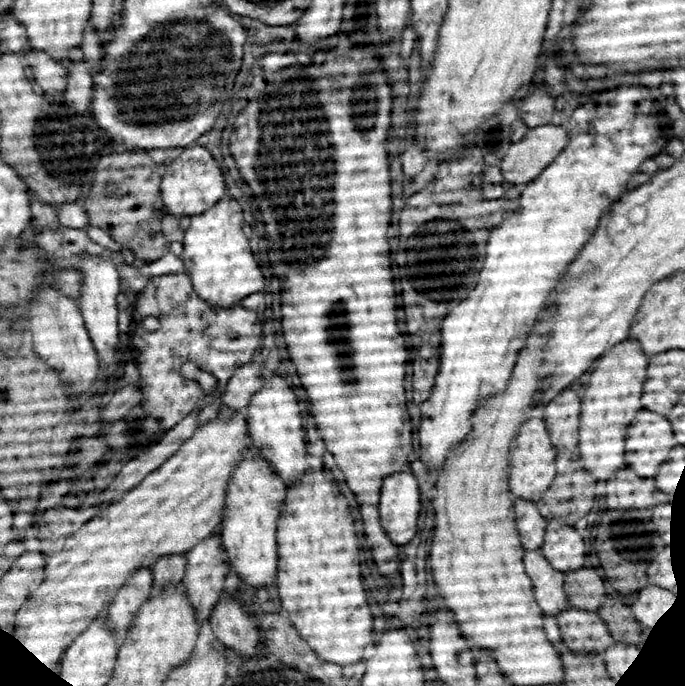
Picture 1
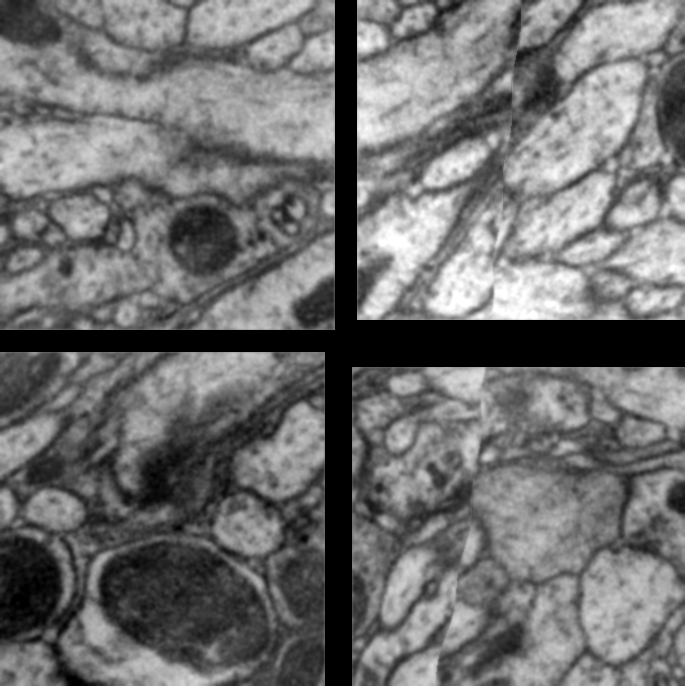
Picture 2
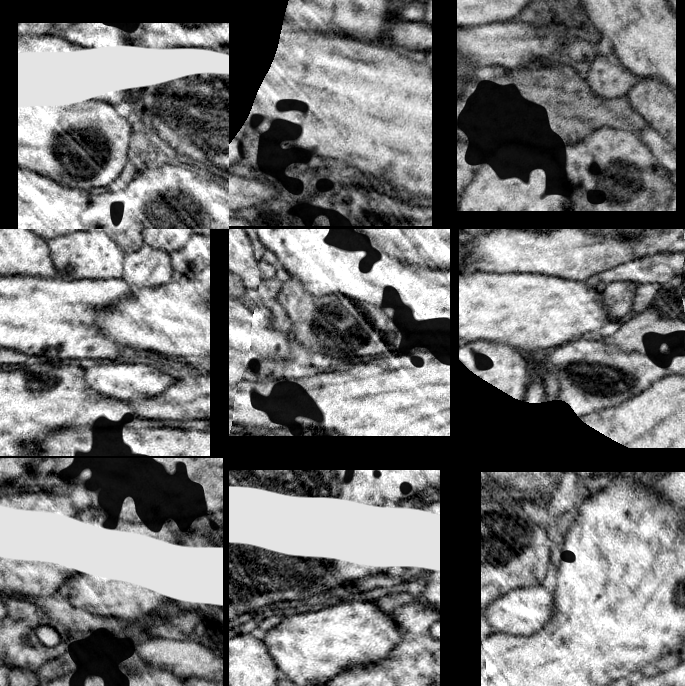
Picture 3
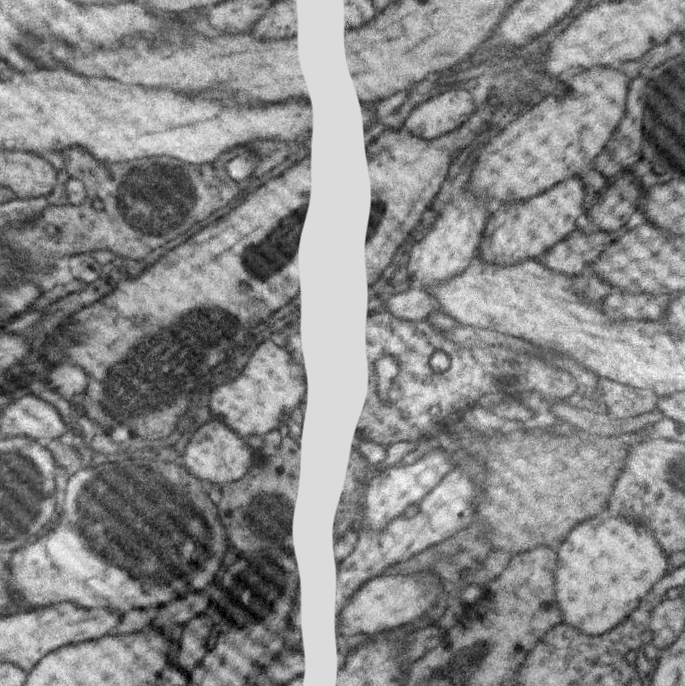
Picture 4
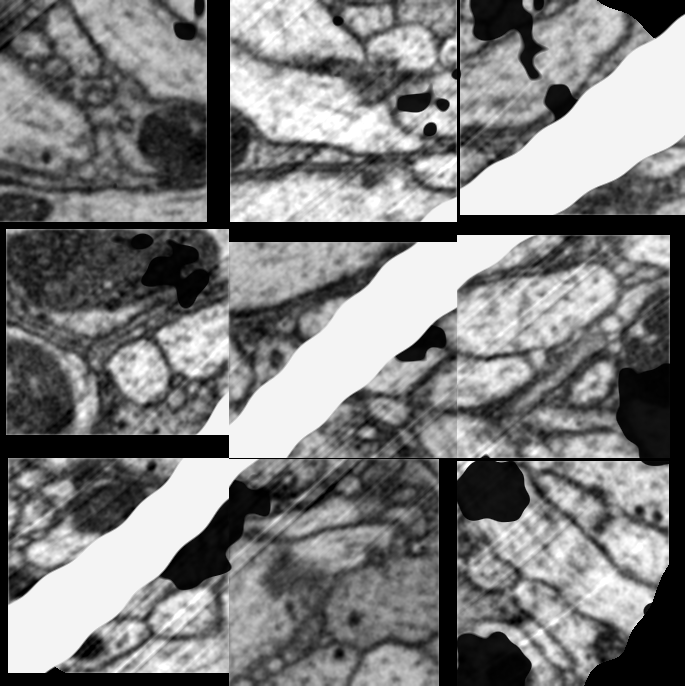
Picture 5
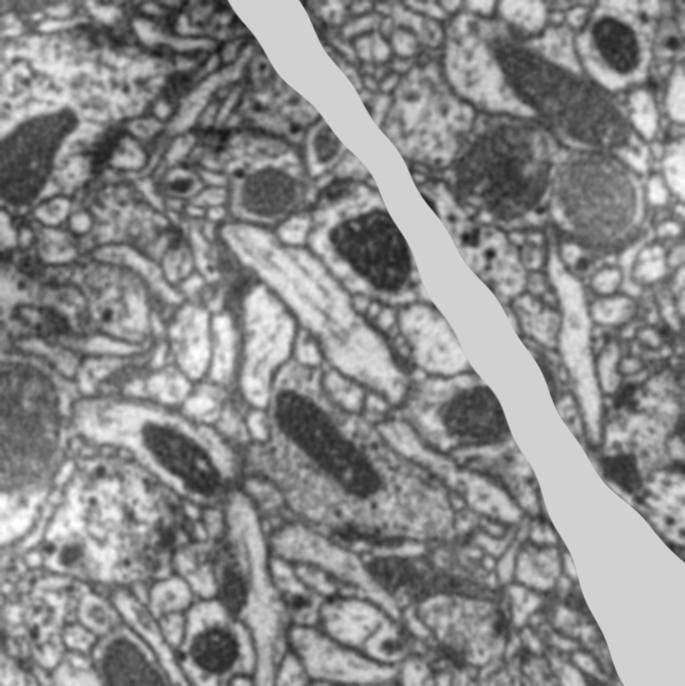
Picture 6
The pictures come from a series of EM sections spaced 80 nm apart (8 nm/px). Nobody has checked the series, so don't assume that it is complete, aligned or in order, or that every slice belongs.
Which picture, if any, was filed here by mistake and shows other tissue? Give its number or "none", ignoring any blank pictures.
6

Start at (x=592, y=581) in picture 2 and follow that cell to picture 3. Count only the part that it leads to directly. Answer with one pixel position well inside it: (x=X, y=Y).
(x=519, y=195)

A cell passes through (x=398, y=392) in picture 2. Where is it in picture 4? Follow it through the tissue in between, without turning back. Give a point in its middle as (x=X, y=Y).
(x=410, y=305)

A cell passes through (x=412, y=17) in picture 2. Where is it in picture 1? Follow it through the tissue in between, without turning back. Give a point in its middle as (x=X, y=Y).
(x=530, y=525)

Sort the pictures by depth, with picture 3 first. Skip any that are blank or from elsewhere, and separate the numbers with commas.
3, 5, 1, 4, 2

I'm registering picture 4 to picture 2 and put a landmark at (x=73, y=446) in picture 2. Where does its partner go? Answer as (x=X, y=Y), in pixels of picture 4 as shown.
(x=58, y=357)

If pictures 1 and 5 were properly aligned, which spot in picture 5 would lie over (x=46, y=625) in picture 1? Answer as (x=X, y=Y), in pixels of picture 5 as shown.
(x=592, y=588)

